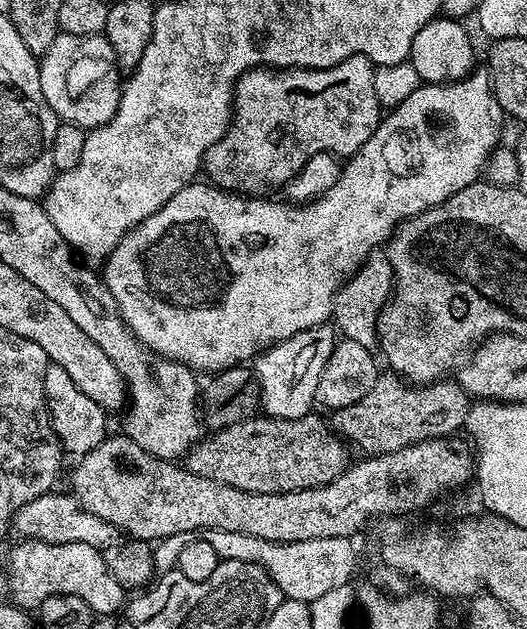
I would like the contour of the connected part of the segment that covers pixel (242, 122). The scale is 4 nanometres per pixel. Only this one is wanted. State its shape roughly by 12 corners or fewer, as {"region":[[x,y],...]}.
{"region":[[375,66],[247,70],[204,156],[220,190],[286,187],[373,136]]}

